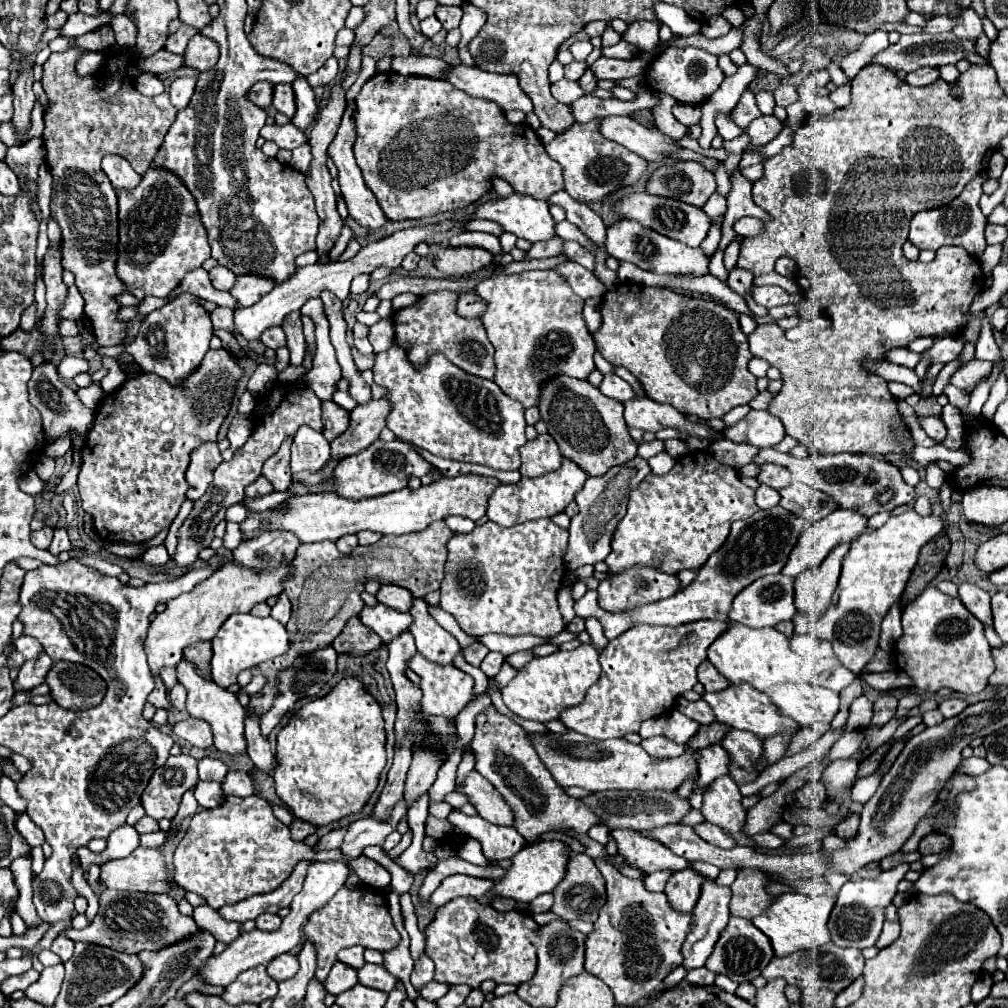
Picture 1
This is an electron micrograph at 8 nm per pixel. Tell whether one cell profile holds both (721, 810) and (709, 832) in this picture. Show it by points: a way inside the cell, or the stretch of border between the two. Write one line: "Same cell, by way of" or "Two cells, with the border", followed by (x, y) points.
Two cells, with the border (705, 821), (711, 822), (729, 832), (729, 835), (732, 835), (733, 839), (737, 840), (737, 845)

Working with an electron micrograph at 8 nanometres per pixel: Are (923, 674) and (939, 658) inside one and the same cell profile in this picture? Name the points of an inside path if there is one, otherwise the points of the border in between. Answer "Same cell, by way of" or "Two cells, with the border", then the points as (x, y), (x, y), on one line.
Same cell, by way of (927, 665)

